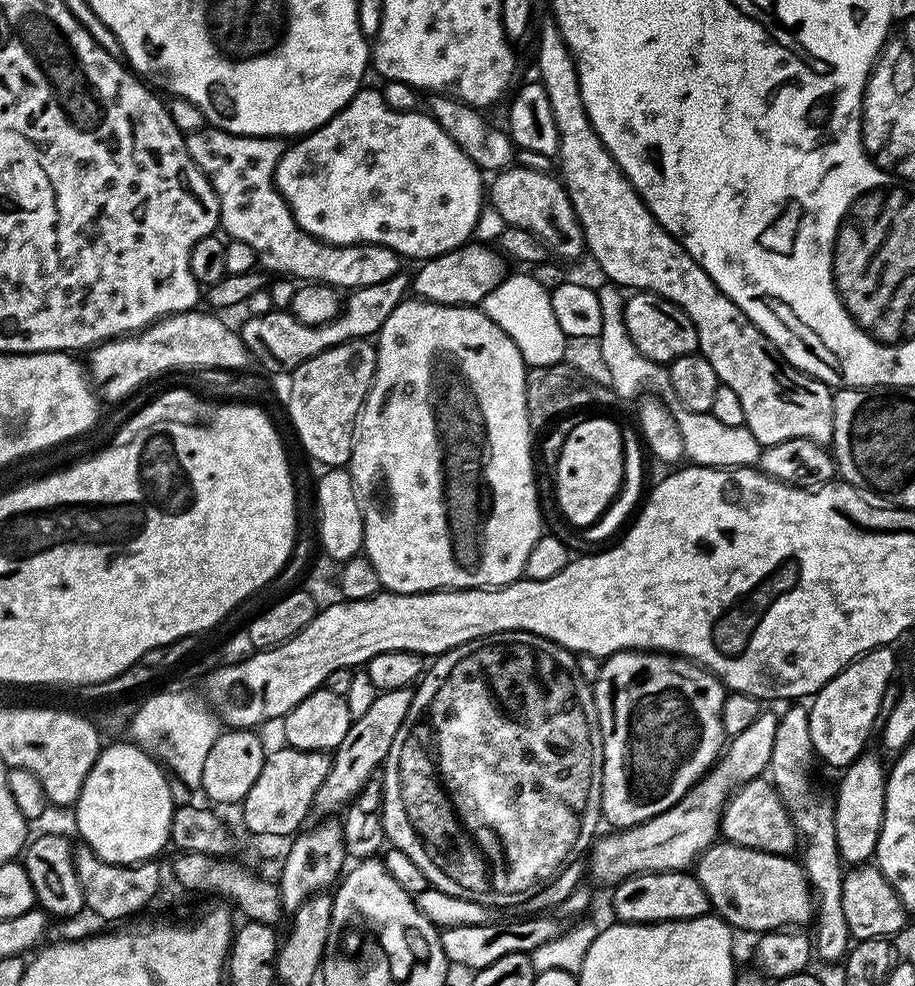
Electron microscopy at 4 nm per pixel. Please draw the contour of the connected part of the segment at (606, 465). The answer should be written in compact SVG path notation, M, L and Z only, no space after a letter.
M592 416L589 420L580 420L568 432L564 445L560 448L560 457L556 460L556 500L560 503L560 512L580 530L595 523L611 506L619 494L624 481L624 437L622 428L604 416Z

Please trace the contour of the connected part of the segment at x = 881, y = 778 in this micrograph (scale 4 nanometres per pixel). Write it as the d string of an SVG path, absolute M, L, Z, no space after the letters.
M861 754L854 763L843 769L840 785L834 795L834 830L838 838L840 859L845 865L869 863L875 857L878 838L884 821L884 807L886 806L886 764L879 755L868 756Z

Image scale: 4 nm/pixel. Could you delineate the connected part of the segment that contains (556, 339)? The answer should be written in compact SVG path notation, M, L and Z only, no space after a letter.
M509 275L490 294L486 294L482 310L518 346L528 368L559 364L565 359L566 337L558 318L554 318L554 306L549 289L543 288L532 276Z

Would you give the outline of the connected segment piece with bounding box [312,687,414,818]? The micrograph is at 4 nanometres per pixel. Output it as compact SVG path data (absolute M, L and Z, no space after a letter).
M411 687L395 688L389 692L380 692L374 698L370 710L362 714L362 718L352 721L350 730L346 730L346 738L331 753L332 765L326 774L326 782L318 786L318 794L314 794L312 812L320 818L328 818L333 814L343 813L352 803L352 799L360 793L362 786L377 775L378 769L388 758L388 751L398 738L398 730L402 722L406 722L406 714L412 705L414 695Z

